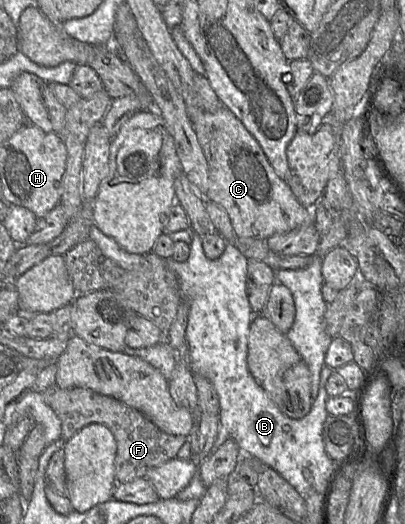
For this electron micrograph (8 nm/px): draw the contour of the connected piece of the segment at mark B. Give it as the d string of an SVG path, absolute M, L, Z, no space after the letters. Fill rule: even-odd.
M192 232L188 259L185 262L176 262L172 258L164 260L177 278L180 301L188 305L186 340L190 350L190 370L193 374L203 376L211 382L219 400L218 433L209 455L215 453L227 439L233 439L242 453L252 455L276 470L304 499L309 495L322 494L336 463L327 455L323 440L323 425L329 416L326 410L329 395L325 386L335 369L323 366L318 395L313 401L310 412L301 419L289 418L280 411L248 370L248 335L254 315L246 290L248 259L233 244L227 243L222 255L210 260L204 254L202 238Z

